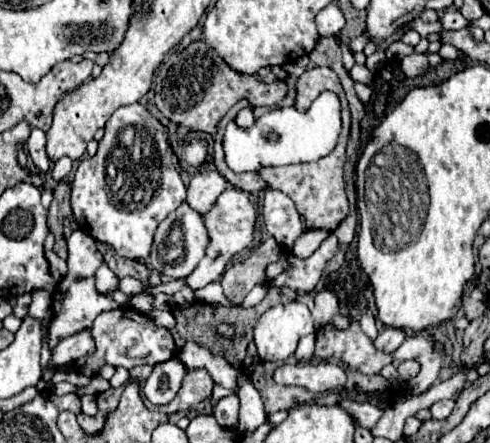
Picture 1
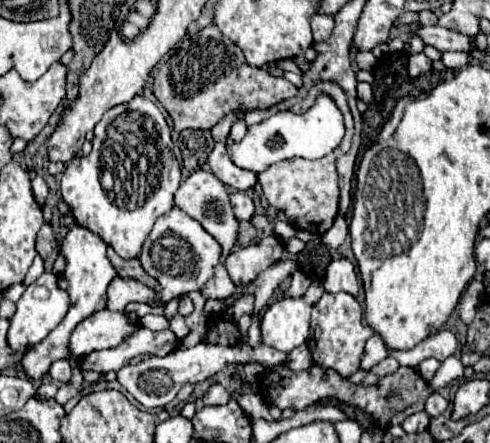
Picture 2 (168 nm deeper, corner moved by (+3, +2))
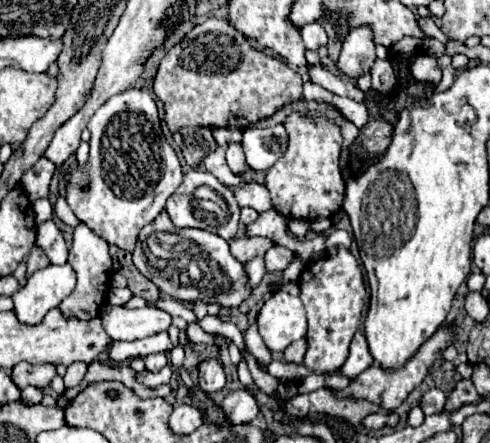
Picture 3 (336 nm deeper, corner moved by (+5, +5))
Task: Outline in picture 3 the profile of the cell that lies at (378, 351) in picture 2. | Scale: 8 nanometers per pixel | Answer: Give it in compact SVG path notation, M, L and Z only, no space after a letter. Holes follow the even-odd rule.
M356 332L352 344L350 344L350 356L346 360L346 364L340 368L340 372L348 378L356 378L358 374L362 374L366 368L370 368L374 362L374 358L370 356L368 350L368 342L366 336L362 332Z

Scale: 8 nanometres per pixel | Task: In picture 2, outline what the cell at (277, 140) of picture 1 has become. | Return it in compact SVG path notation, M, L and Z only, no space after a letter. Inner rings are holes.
M320 95L316 105L308 109L302 115L294 115L290 111L280 111L278 115L272 115L270 119L254 125L248 129L246 137L240 143L230 145L230 157L232 161L242 167L250 169L254 173L266 171L272 163L292 159L292 157L304 157L304 159L320 159L328 153L332 153L344 137L344 125L342 125L342 113L334 105L334 101L328 95Z

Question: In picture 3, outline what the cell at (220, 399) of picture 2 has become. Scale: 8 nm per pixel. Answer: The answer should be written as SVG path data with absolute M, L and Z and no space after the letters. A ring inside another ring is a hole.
M206 360L200 364L200 382L198 386L206 394L214 394L226 386L226 374L222 370L222 364L218 360Z

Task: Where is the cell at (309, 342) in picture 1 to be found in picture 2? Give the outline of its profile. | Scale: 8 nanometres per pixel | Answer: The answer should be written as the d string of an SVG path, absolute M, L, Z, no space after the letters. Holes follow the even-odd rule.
M198 343L196 347L190 349L176 349L166 357L150 357L144 359L136 365L128 365L122 367L118 371L118 381L126 387L128 393L132 393L144 407L148 409L158 409L168 405L176 393L180 391L180 387L184 383L200 383L208 377L214 377L226 363L260 363L260 365L282 365L286 363L288 353L282 351L274 351L272 347L266 347L264 343L250 347L246 343L238 343L238 347L214 347L210 343Z

